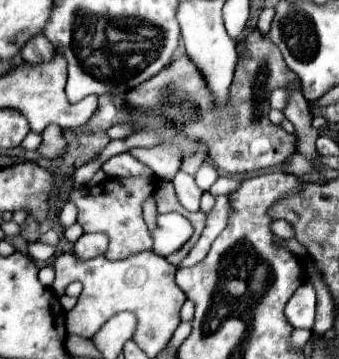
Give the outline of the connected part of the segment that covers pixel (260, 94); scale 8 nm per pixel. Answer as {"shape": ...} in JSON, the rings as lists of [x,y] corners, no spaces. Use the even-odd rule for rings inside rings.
{"shape":[[[249,31],[247,33],[247,37],[245,37],[245,41],[247,41],[247,57],[245,59],[241,59],[239,63],[237,63],[237,69],[235,69],[235,77],[233,77],[233,85],[231,85],[231,99],[229,99],[229,105],[227,105],[227,109],[225,109],[225,113],[221,111],[221,117],[219,115],[215,115],[215,111],[211,111],[211,95],[207,95],[207,87],[203,87],[203,77],[199,75],[199,71],[195,71],[195,65],[187,59],[187,57],[181,57],[181,59],[177,59],[175,63],[171,63],[171,65],[167,65],[159,75],[155,75],[155,77],[151,77],[151,79],[147,79],[147,83],[141,83],[139,87],[135,87],[131,93],[127,93],[127,97],[125,97],[125,103],[127,105],[131,105],[131,107],[143,107],[143,109],[149,109],[153,115],[161,115],[161,117],[165,117],[167,121],[173,121],[175,125],[177,125],[177,129],[179,131],[183,131],[185,135],[189,135],[191,139],[201,139],[201,141],[205,141],[207,143],[207,147],[209,147],[209,157],[213,159],[213,163],[215,163],[215,167],[217,169],[223,169],[223,171],[227,171],[227,173],[231,173],[231,175],[237,175],[237,173],[251,173],[251,171],[259,171],[259,169],[267,169],[267,167],[275,167],[275,165],[281,165],[291,153],[295,153],[295,135],[289,135],[289,133],[285,133],[281,127],[277,127],[277,125],[273,125],[273,123],[269,123],[269,117],[267,117],[267,113],[269,113],[269,91],[273,91],[275,87],[283,87],[283,83],[287,83],[287,79],[295,79],[295,83],[297,83],[297,77],[295,77],[295,73],[291,71],[291,69],[287,69],[287,65],[283,63],[283,57],[279,55],[279,49],[265,37],[265,35],[261,35],[259,31]]]}

